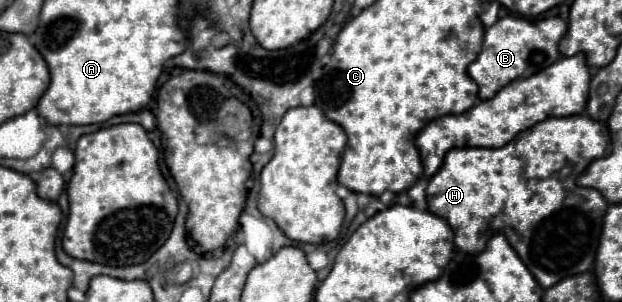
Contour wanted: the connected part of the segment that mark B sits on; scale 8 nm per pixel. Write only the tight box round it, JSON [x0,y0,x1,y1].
[468,17,568,99]

